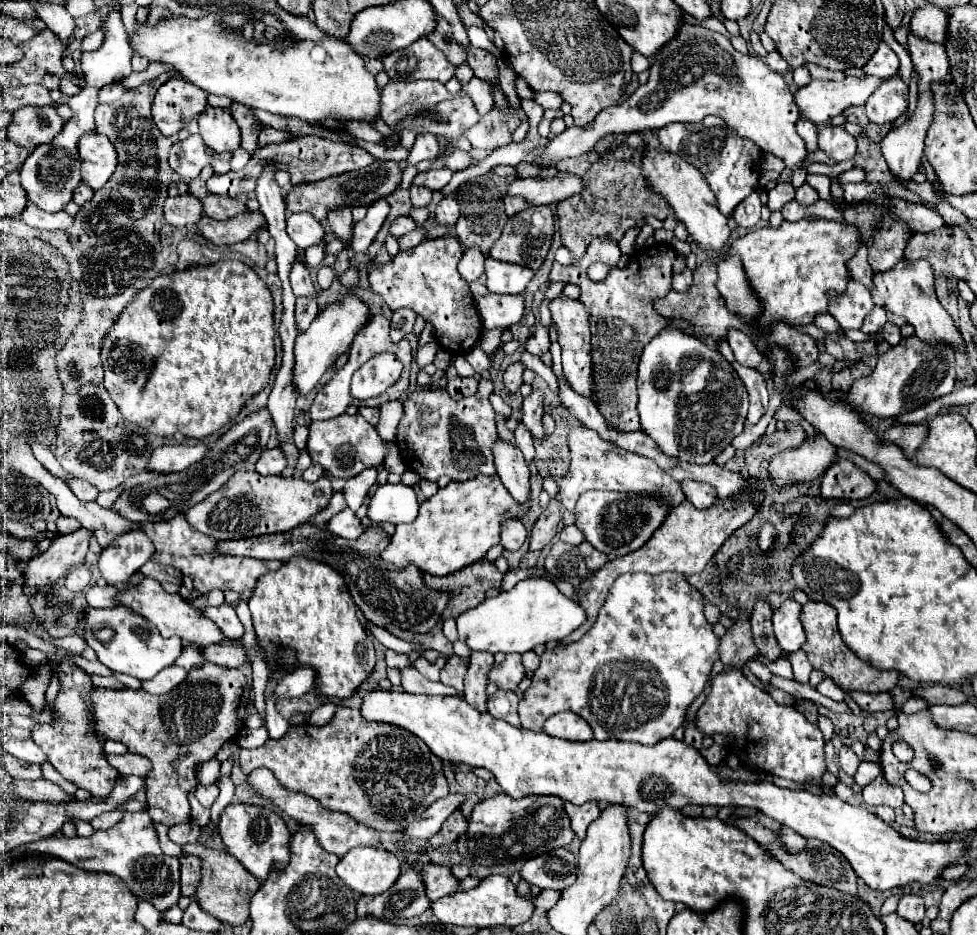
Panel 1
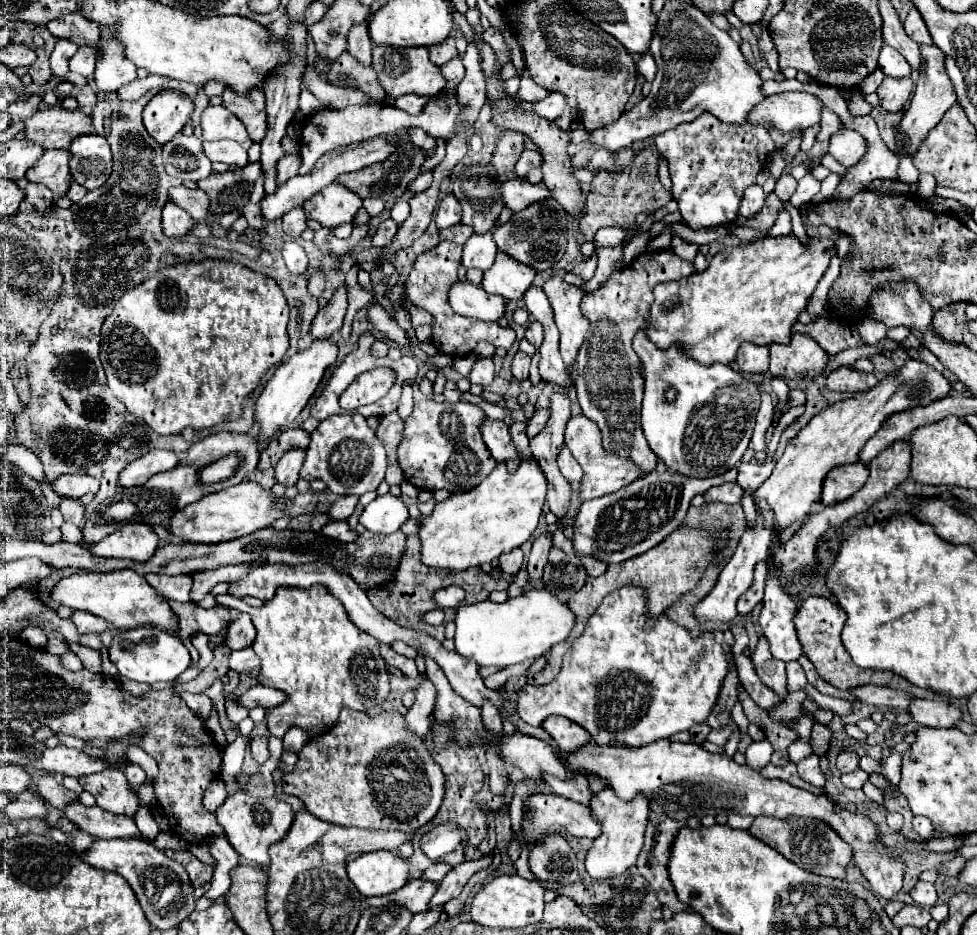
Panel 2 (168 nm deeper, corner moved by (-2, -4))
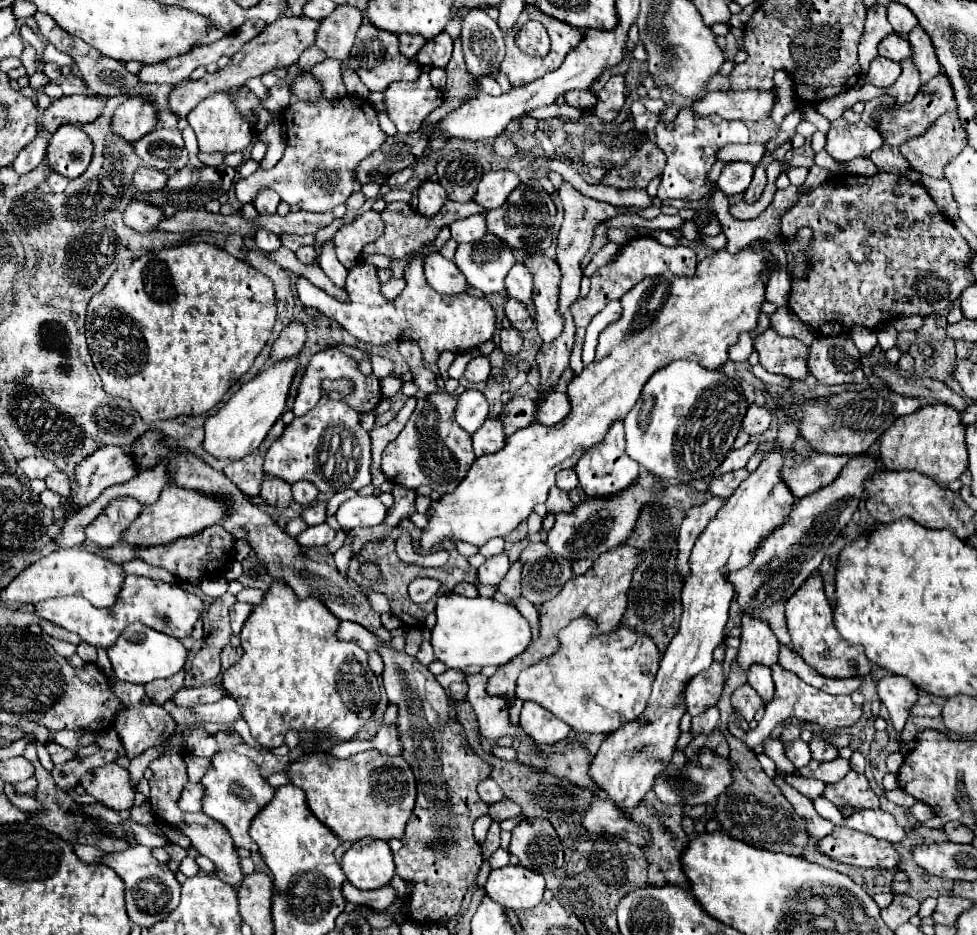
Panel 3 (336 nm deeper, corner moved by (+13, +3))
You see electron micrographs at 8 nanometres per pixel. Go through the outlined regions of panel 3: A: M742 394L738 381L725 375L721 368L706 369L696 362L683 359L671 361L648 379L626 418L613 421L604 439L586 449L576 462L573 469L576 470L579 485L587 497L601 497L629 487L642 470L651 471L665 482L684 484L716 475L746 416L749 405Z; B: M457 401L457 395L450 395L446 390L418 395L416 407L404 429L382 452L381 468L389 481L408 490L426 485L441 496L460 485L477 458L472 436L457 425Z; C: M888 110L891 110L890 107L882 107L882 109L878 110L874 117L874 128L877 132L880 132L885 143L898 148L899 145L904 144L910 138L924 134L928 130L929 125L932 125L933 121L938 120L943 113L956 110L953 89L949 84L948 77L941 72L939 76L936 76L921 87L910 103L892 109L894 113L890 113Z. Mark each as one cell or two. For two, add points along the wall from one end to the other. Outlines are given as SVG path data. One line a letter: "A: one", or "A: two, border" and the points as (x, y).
A: two, border (623, 420), (625, 450), (642, 469)
B: one
C: one

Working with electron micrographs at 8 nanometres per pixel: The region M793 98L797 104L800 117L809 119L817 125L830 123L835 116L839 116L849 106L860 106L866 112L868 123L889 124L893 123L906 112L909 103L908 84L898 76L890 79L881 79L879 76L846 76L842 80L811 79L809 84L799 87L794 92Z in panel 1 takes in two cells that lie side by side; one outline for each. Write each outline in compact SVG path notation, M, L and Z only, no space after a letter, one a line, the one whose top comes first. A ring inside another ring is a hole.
M846 76L842 80L833 82L832 80L811 79L809 84L799 87L797 92L794 92L793 98L797 104L800 117L809 119L817 125L830 123L830 120L835 116L839 116L849 106L864 107L869 96L877 91L877 88L885 82L879 76Z
M898 76L885 79L873 95L869 96L863 110L866 112L868 123L893 123L906 112L909 103L908 84Z

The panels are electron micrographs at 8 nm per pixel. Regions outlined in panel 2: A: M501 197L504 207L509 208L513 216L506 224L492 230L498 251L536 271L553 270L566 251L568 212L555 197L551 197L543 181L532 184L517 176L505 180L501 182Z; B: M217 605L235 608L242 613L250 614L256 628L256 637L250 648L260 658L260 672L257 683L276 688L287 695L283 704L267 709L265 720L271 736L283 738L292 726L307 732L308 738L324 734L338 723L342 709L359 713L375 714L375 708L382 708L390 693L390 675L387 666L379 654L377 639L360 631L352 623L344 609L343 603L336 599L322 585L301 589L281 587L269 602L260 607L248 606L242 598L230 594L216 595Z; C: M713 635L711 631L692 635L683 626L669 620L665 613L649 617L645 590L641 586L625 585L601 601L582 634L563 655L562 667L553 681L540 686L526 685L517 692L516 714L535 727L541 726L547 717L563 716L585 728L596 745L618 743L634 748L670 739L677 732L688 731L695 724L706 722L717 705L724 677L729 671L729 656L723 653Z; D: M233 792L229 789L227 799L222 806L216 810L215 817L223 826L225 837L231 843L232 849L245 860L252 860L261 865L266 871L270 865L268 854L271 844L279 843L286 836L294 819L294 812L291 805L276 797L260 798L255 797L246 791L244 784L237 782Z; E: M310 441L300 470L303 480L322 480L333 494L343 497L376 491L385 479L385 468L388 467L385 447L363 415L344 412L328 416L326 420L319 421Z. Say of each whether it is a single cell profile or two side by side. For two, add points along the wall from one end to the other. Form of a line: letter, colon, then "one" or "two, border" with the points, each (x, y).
A: two, border (550, 197), (534, 201), (529, 206), (513, 213)
B: one
C: one
D: one
E: one

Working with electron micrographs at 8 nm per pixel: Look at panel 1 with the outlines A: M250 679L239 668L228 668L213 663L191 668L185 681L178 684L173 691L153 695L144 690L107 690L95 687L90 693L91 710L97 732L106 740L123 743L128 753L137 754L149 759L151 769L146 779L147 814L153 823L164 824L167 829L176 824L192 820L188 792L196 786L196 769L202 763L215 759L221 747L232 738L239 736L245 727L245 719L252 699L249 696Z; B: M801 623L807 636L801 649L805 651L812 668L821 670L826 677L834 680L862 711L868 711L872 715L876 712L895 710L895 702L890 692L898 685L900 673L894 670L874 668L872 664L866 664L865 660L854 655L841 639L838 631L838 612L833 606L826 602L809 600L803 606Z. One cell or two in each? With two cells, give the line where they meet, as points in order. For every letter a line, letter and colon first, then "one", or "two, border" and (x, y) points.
A: one
B: two, border (847, 692), (851, 690), (867, 693), (889, 693)

